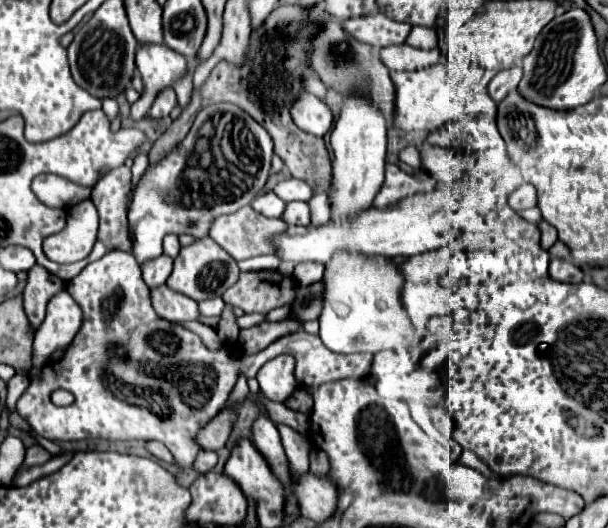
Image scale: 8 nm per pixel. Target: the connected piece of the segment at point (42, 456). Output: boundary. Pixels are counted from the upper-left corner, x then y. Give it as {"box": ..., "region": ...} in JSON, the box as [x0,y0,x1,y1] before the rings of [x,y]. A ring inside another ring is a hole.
{"box":[21,446,51,468],"region":[[[31,446],[31,448],[27,450],[27,456],[25,456],[25,462],[23,462],[21,468],[41,466],[41,464],[45,464],[49,458],[51,458],[51,454],[49,454],[45,448],[41,448],[41,446]]]}

